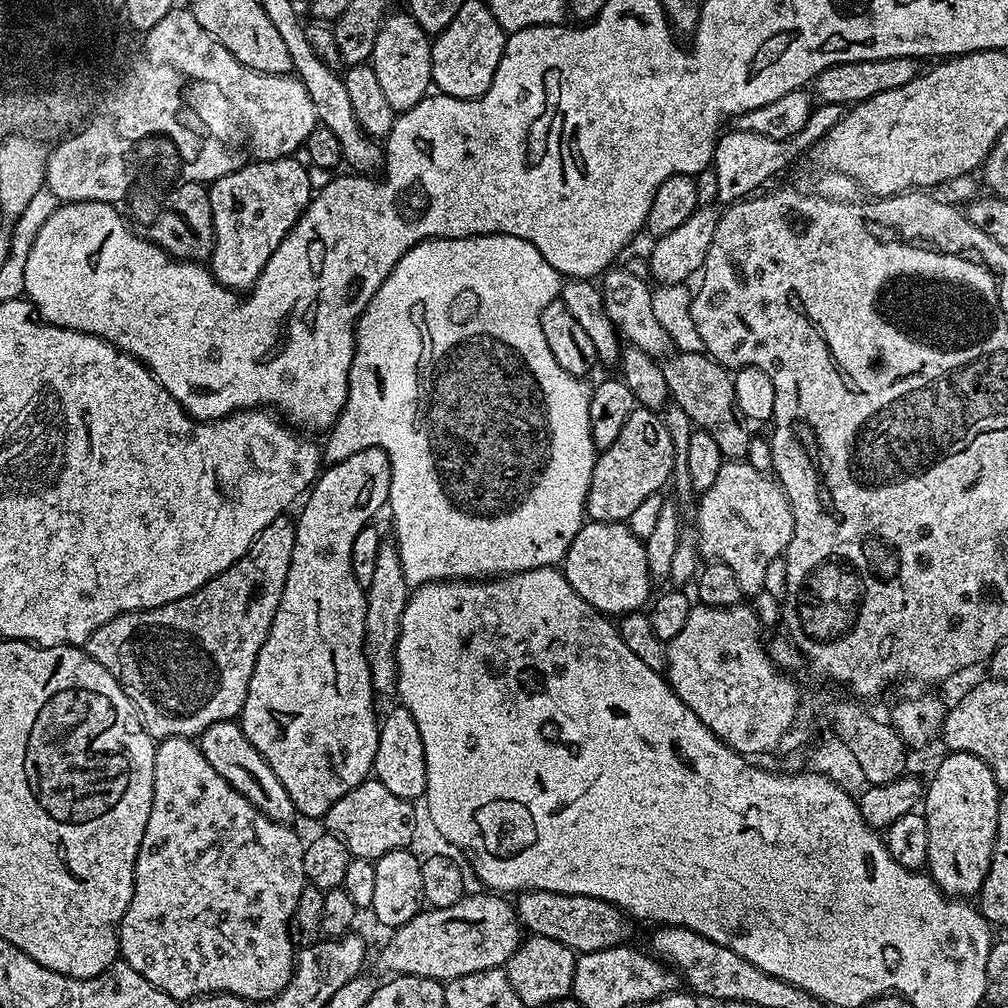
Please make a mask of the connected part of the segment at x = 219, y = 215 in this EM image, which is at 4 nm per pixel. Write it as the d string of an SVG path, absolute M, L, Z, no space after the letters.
M284 156L281 160L252 160L241 163L238 170L211 181L208 193L210 210L214 214L216 244L212 248L210 271L223 288L251 289L262 274L266 262L270 262L270 254L278 250L282 238L286 238L288 231L306 210L314 195L314 187L312 188L312 180L308 177L309 169L301 164L292 156Z

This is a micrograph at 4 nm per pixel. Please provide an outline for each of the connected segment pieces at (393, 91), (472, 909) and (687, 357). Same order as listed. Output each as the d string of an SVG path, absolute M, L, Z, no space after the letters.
M407 11L395 12L385 16L380 24L380 33L374 38L370 63L390 106L399 114L418 106L418 102L422 102L433 87L432 40Z
M484 894L488 896L464 895L454 906L445 908L425 907L417 916L410 918L401 928L395 929L392 936L384 944L376 964L382 971L392 976L421 976L447 982L454 978L462 978L466 974L474 974L491 968L504 968L514 950L522 942L522 925L516 916L516 909L508 904L503 895Z
M677 351L675 355L669 355L667 357L669 360L666 362L664 360L662 364L669 397L688 415L688 419L692 421L699 431L708 432L712 435L714 442L718 442L718 450L722 450L722 454L729 461L743 461L747 454L747 448L750 446L754 436L751 431L748 432L747 427L749 425L746 423L744 416L741 415L739 406L736 405L733 373L704 352Z

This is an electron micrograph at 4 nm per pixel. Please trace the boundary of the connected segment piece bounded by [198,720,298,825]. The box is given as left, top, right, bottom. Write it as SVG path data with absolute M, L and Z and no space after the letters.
M236 720L214 722L198 737L198 743L206 762L210 762L210 766L214 766L214 770L218 770L218 774L222 774L222 778L226 778L226 782L238 790L238 794L242 794L257 810L266 814L266 818L286 825L291 825L292 819L297 819L298 813L294 802L290 802L290 794L286 794L286 786L278 782L278 774L270 770L266 758L262 758L262 754L250 746L250 738L246 738Z

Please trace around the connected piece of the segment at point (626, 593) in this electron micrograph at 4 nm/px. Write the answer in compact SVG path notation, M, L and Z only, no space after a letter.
M594 520L584 523L578 530L574 542L570 542L570 550L564 555L562 571L570 586L578 590L580 597L609 618L619 618L627 616L629 612L641 611L653 595L654 581L652 575L648 573L644 540L635 536L624 522L604 524L600 520Z

